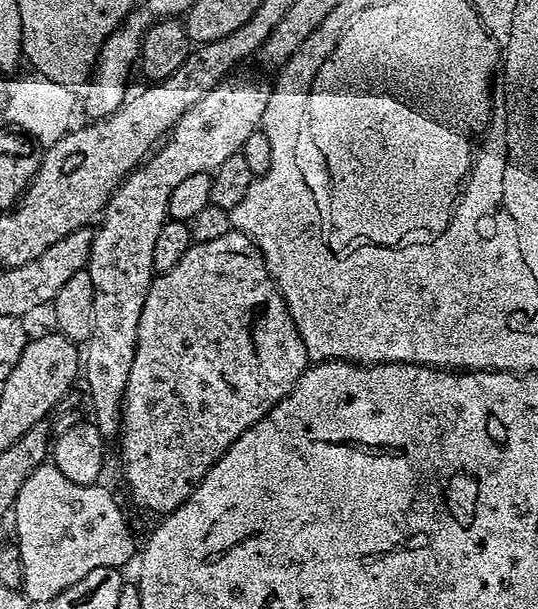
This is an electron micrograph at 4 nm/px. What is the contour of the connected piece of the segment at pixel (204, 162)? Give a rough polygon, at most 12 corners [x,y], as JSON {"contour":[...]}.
{"contour":[[270,82],[203,95],[106,203],[87,268],[83,381],[123,425],[171,193],[261,128]]}

